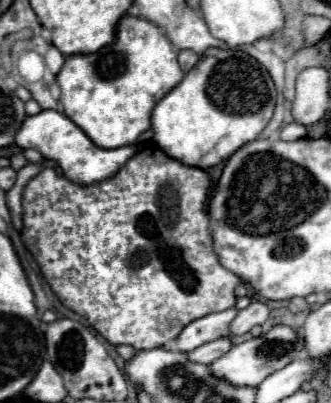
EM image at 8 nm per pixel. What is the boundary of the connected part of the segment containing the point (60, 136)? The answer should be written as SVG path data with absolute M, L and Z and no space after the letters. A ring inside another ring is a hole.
M48 109L40 111L34 117L26 117L22 123L22 129L18 131L16 145L22 149L38 149L44 159L56 161L62 169L62 173L76 185L94 185L98 181L114 177L126 161L140 149L140 145L126 145L120 149L102 149L90 141L90 137L76 125L72 123L64 113Z

